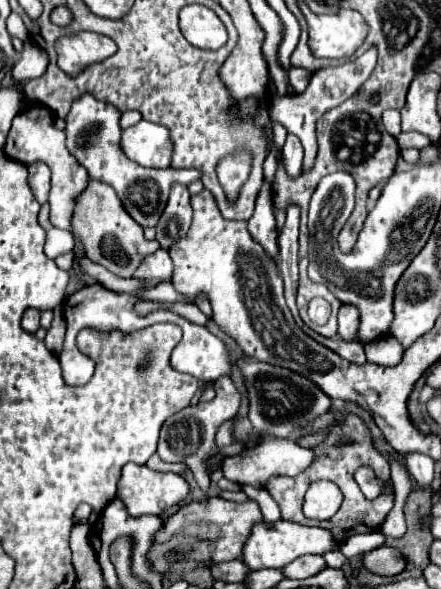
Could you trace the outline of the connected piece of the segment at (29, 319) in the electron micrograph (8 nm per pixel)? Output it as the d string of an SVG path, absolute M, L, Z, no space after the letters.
M36 308L26 310L26 314L22 316L22 328L34 334L38 330L38 326L40 326L40 312Z

